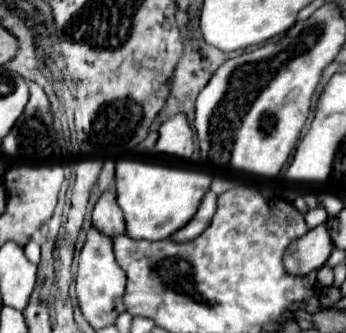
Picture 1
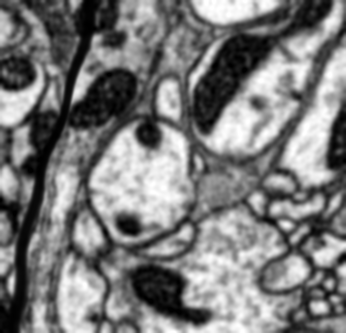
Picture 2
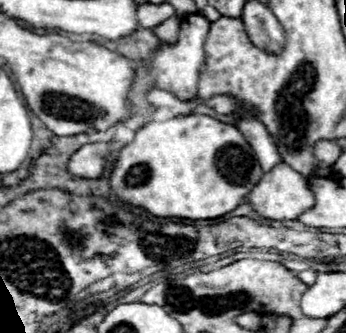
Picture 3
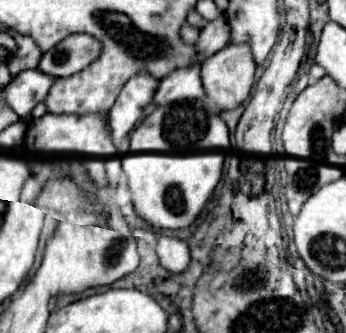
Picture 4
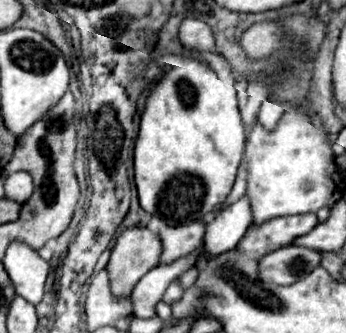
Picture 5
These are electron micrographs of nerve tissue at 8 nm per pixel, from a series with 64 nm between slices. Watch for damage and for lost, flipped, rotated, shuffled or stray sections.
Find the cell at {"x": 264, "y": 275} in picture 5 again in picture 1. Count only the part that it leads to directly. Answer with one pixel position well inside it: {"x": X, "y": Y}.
{"x": 313, "y": 251}

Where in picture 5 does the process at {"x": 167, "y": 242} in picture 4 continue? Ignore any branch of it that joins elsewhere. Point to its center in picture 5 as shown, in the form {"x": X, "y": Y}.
{"x": 196, "y": 35}

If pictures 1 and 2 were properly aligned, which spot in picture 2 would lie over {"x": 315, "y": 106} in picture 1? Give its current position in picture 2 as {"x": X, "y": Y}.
{"x": 314, "y": 89}

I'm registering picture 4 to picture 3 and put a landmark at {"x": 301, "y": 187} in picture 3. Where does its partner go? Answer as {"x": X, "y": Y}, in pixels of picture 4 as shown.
{"x": 226, "y": 60}

